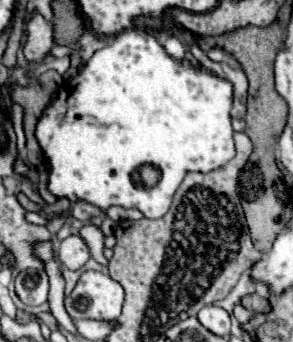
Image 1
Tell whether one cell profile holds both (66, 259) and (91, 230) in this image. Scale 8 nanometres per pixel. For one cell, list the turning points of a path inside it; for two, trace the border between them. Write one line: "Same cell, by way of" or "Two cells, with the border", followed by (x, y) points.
Two cells, with the border (80, 236), (87, 243), (87, 246), (91, 251), (91, 258)

